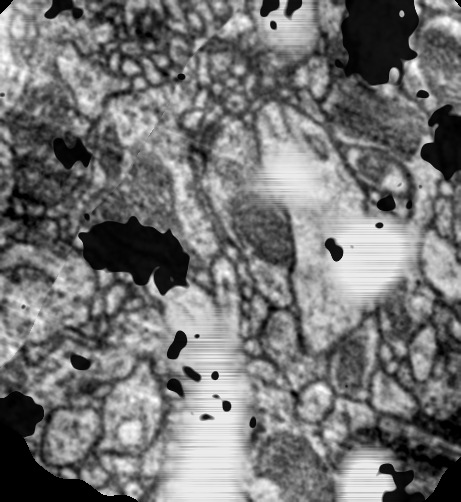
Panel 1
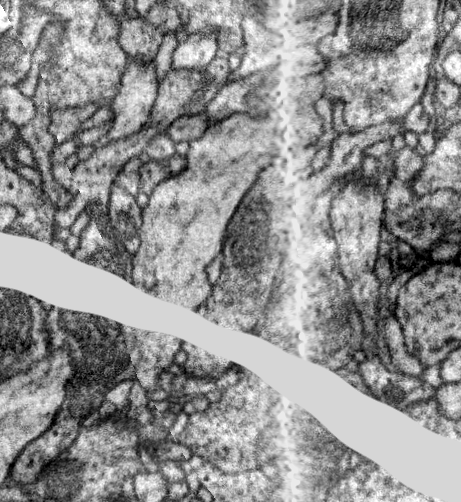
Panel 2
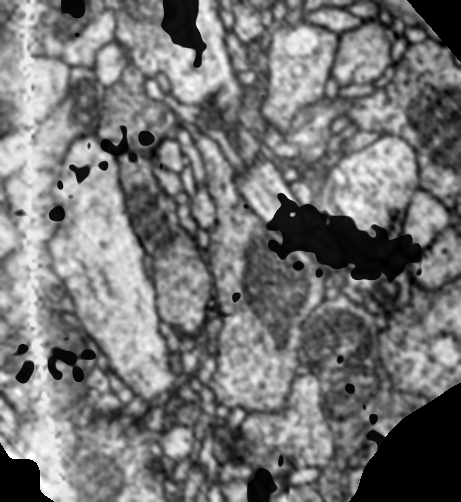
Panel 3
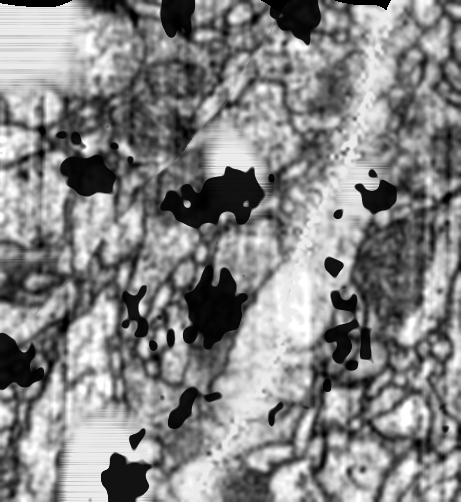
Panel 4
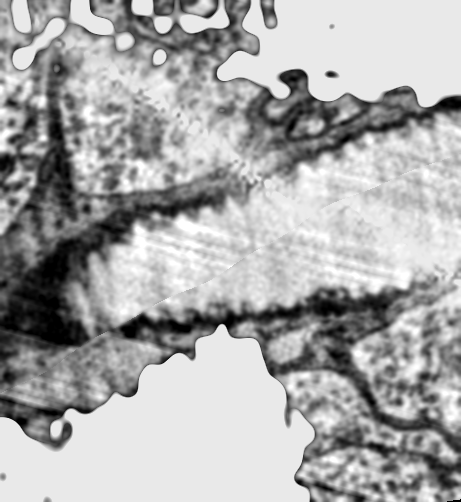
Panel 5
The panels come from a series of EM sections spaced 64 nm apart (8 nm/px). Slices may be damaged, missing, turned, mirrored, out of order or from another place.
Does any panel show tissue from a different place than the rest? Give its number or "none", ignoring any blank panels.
5

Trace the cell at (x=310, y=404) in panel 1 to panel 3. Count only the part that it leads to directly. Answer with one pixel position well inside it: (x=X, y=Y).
(x=111, y=63)

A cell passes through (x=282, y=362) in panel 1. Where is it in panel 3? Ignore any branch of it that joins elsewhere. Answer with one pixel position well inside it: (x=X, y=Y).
(x=137, y=121)

